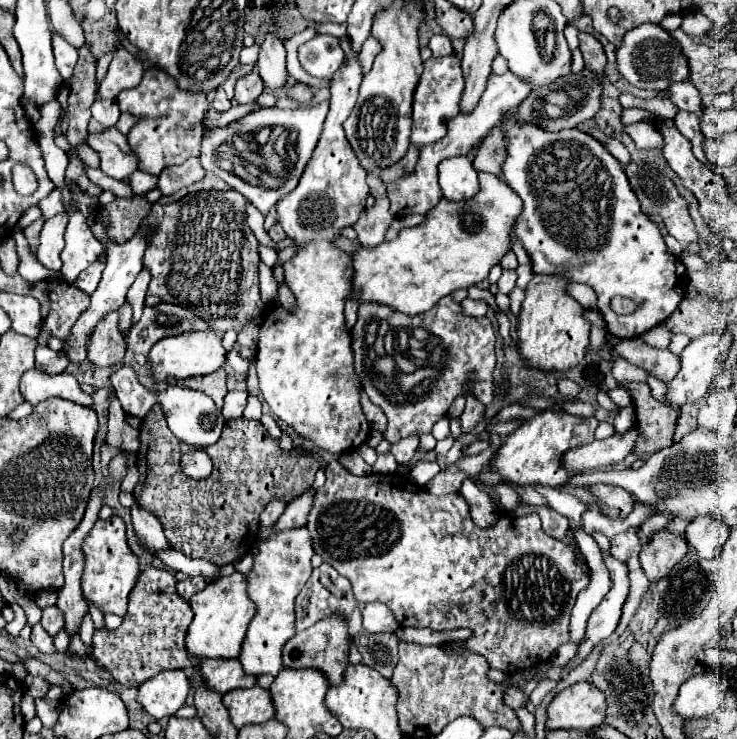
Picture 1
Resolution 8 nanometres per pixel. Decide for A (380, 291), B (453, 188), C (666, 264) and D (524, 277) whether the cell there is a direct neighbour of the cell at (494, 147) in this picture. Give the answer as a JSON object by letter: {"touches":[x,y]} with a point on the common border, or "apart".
{"A":{"touches":[490,173]},"B":{"touches":[472,164]},"C":{"touches":[506,148]},"D":"apart"}

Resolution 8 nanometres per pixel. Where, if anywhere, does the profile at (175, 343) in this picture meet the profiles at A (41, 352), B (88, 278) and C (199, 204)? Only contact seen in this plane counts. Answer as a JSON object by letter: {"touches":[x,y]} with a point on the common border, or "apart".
{"A":"apart","B":"apart","C":{"touches":[215,330]}}

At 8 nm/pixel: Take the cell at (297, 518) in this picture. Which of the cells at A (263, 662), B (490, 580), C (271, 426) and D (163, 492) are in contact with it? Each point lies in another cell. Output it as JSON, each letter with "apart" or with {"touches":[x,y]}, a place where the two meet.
{"A":{"touches":[289,529]},"B":{"touches":[310,509]},"C":"apart","D":{"touches":[299,496]}}

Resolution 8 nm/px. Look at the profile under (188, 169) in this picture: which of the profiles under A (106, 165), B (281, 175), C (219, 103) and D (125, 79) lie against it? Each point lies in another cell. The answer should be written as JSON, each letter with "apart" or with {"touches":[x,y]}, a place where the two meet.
{"A":"apart","B":{"touches":[201,165]},"C":"apart","D":"apart"}

